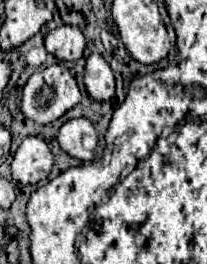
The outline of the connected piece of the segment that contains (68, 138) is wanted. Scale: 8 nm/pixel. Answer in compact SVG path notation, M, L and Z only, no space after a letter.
M87 118L67 120L57 136L61 148L79 160L93 160L95 146L97 146L97 132Z

